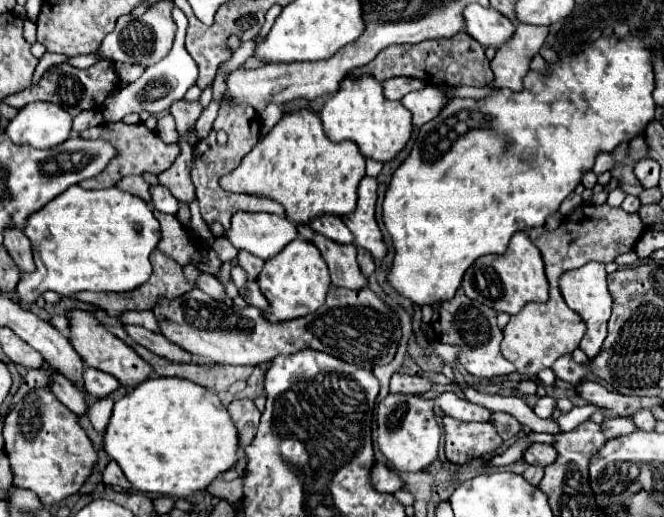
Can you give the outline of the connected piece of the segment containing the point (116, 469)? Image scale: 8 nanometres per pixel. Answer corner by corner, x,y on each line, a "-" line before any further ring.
111,461
111,463
107,465
107,469
103,471
103,481
105,481
107,485
119,485
119,487
125,489
125,491
131,489
129,481
125,481
125,475
121,473
121,467
119,467
115,461

